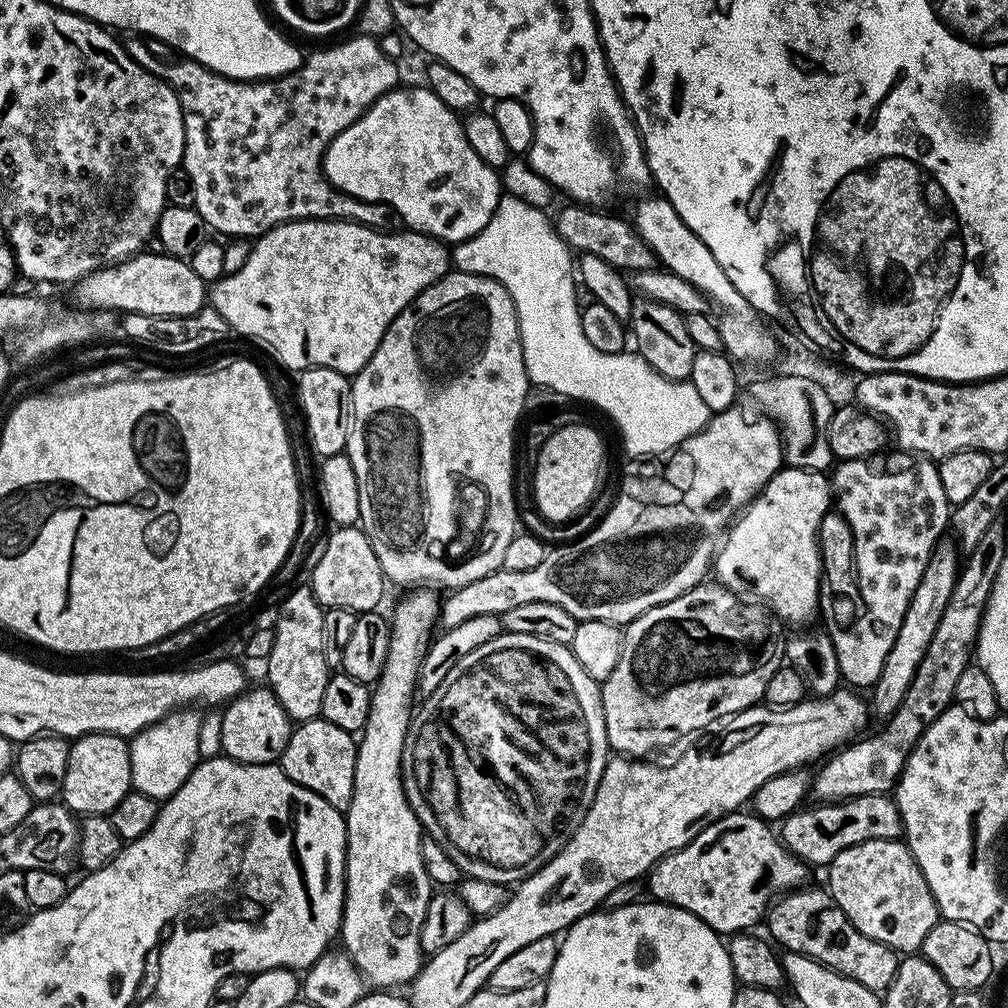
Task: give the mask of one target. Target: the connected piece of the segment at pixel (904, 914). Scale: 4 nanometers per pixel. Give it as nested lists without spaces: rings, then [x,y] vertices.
[[[899,839],[867,840],[858,846],[850,846],[832,859],[831,864],[827,865],[826,872],[827,891],[832,901],[844,911],[849,922],[862,934],[895,948],[897,953],[915,953],[922,946],[926,934],[930,934],[930,930],[941,919],[934,902],[934,894],[930,894],[930,888],[926,886],[926,878],[918,862],[912,857],[908,845]]]

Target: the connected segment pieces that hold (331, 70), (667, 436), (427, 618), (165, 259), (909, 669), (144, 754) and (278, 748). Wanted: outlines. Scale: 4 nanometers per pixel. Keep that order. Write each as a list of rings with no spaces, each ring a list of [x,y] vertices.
[[[354,34],[349,40],[342,41],[341,44],[320,48],[317,52],[310,53],[309,56],[307,53],[303,57],[300,67],[294,69],[290,74],[278,76],[275,80],[254,81],[231,80],[225,76],[219,76],[217,72],[203,68],[198,61],[187,58],[176,58],[173,64],[163,64],[154,53],[148,52],[147,46],[143,43],[147,44],[140,38],[132,38],[132,41],[127,41],[128,54],[134,62],[143,66],[145,72],[159,76],[178,94],[178,102],[182,106],[182,122],[184,123],[182,172],[188,175],[188,180],[192,183],[193,201],[191,200],[191,203],[196,212],[202,214],[205,224],[213,233],[221,232],[221,234],[216,234],[224,238],[255,238],[271,230],[275,224],[284,224],[287,220],[352,220],[355,224],[365,224],[367,228],[381,230],[396,230],[401,227],[400,215],[388,204],[371,204],[369,200],[359,200],[353,196],[347,196],[344,192],[338,191],[324,176],[324,155],[330,142],[334,142],[334,138],[338,138],[338,134],[342,134],[342,130],[346,130],[346,126],[353,124],[375,100],[382,98],[387,92],[397,87],[399,80],[396,79],[400,76],[399,70],[396,69],[399,68],[397,61],[386,58],[386,54],[382,54],[379,39]]]
[[[501,195],[496,212],[482,231],[451,249],[451,263],[462,272],[494,277],[510,294],[520,323],[524,365],[533,385],[558,390],[558,394],[562,394],[569,401],[585,400],[586,403],[601,408],[620,427],[625,450],[636,456],[632,458],[652,458],[671,451],[708,425],[710,413],[706,402],[702,402],[702,397],[698,395],[698,390],[694,390],[691,382],[666,379],[635,351],[602,354],[602,350],[594,350],[594,346],[590,346],[586,334],[582,334],[582,304],[581,301],[576,301],[578,280],[574,275],[574,256],[556,233],[553,221],[548,215],[545,209],[530,206],[520,198]]]
[[[428,590],[409,591],[405,595],[408,597],[397,606],[396,613],[390,616],[390,650],[386,654],[379,681],[372,688],[370,714],[356,749],[354,798],[346,813],[348,849],[344,863],[344,917],[338,936],[341,941],[344,939],[343,951],[356,963],[356,968],[364,975],[365,981],[380,990],[395,989],[395,984],[411,985],[420,973],[422,922],[426,918],[430,898],[434,895],[434,885],[422,862],[422,842],[425,837],[406,798],[404,780],[400,776],[408,725],[414,715],[412,695],[417,695],[420,664],[428,652],[429,640],[433,635],[432,627],[438,624],[438,617],[442,612],[441,605],[432,601],[431,594],[433,595]]]
[[[155,251],[138,252],[127,260],[113,262],[82,277],[74,285],[75,303],[84,310],[111,310],[116,314],[133,312],[139,316],[174,320],[197,315],[206,304],[206,281],[194,274],[188,260]]]
[[[941,539],[930,554],[926,562],[926,570],[922,570],[922,579],[914,590],[914,598],[910,598],[910,606],[906,606],[906,618],[902,618],[898,638],[894,638],[894,646],[890,646],[890,654],[886,654],[886,666],[882,666],[882,674],[878,674],[876,683],[870,689],[871,711],[875,715],[877,712],[881,718],[895,714],[902,698],[906,698],[906,690],[910,690],[910,682],[914,682],[918,662],[922,662],[926,654],[926,646],[930,646],[930,638],[934,638],[934,630],[938,630],[938,622],[942,622],[942,610],[946,610],[946,602],[950,602],[950,594],[954,594],[954,586],[962,567],[962,552],[959,547],[954,546],[951,539],[949,540]]]
[[[177,710],[163,716],[150,727],[137,732],[128,745],[130,774],[135,791],[158,801],[168,800],[190,778],[190,774],[202,757],[198,750],[198,730],[201,713],[196,710]]]
[[[271,687],[252,688],[229,700],[223,709],[221,753],[240,764],[274,764],[286,750],[294,724],[278,702]]]

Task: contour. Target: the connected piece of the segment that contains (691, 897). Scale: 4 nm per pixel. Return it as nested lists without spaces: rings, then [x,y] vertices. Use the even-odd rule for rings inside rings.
[[[744,810],[708,824],[689,844],[663,856],[652,867],[646,877],[651,899],[686,910],[721,934],[755,929],[752,927],[765,919],[773,901],[799,889],[810,872],[809,865],[785,848],[779,835],[768,828],[759,816]]]

